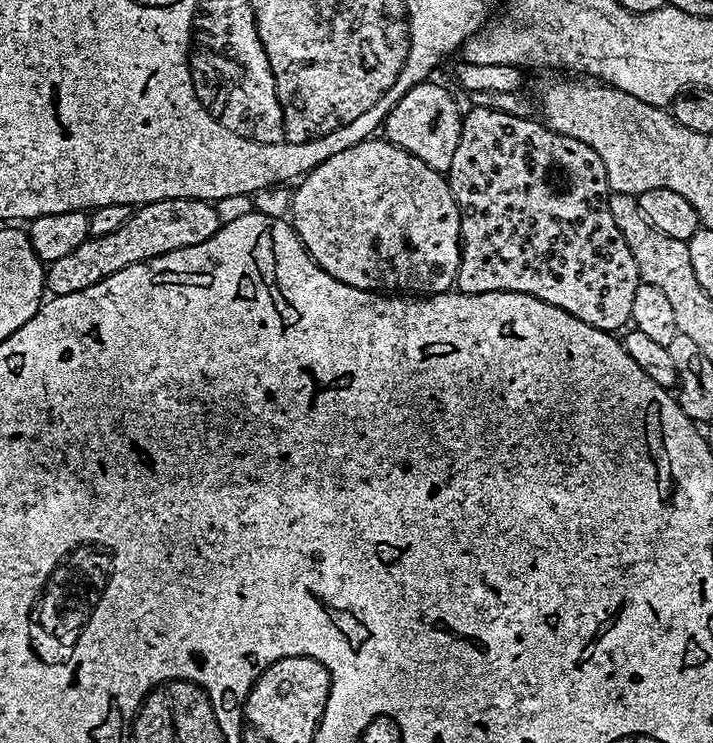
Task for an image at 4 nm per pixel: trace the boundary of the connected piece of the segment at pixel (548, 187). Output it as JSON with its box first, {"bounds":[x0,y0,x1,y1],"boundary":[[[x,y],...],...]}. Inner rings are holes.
{"bounds":[446,106,642,330],"boundary":[[[472,106],[463,113],[458,150],[454,150],[454,162],[450,162],[446,179],[460,211],[460,265],[455,283],[459,291],[466,294],[487,292],[530,294],[534,298],[542,298],[542,302],[550,302],[550,306],[558,306],[558,310],[566,310],[566,314],[574,314],[574,318],[582,318],[582,322],[590,322],[590,326],[605,330],[623,329],[626,321],[632,319],[634,290],[638,290],[642,281],[638,274],[638,266],[634,262],[634,254],[630,254],[630,246],[626,246],[626,238],[622,238],[618,226],[614,226],[614,217],[608,209],[606,197],[610,189],[606,178],[606,166],[602,166],[602,158],[598,158],[596,151],[586,146],[586,142],[570,138],[561,132],[554,132],[547,123],[539,119],[527,120],[503,113],[502,110]]]}

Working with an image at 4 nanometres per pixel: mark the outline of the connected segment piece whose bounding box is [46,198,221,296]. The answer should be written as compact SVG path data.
M174 198L139 205L133 211L132 217L122 226L118 226L118 230L114 230L112 234L89 236L86 242L82 242L82 246L78 246L78 250L70 250L70 254L47 265L47 291L52 296L61 296L86 290L86 286L94 286L94 282L102 282L102 278L126 266L134 266L170 250L198 246L198 242L206 242L206 238L216 233L220 226L215 203L206 200Z

